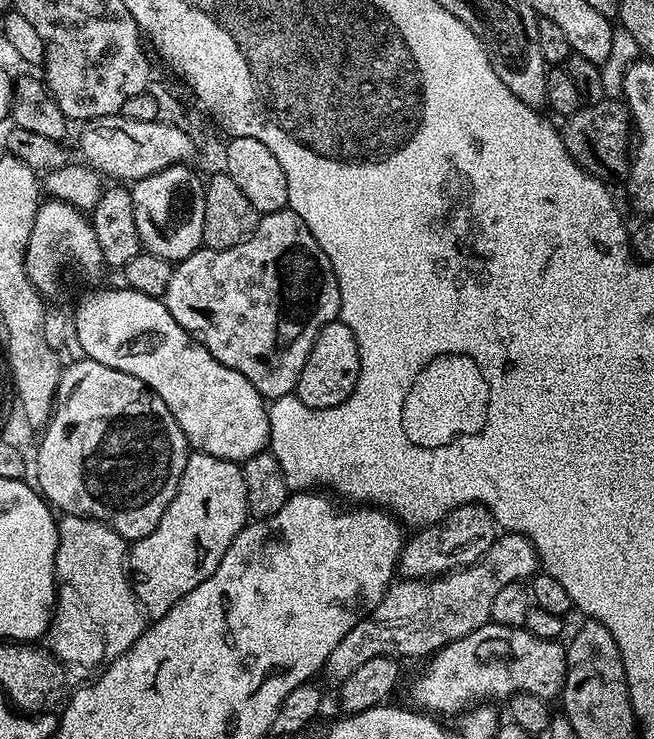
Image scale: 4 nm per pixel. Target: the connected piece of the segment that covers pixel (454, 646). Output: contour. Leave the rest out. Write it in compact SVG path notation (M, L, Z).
M489 622L466 634L466 638L439 648L427 657L425 664L428 665L412 684L411 703L428 714L460 714L473 702L496 702L496 699L504 702L516 692L554 701L564 690L568 653L560 640L538 638L525 627L511 628Z

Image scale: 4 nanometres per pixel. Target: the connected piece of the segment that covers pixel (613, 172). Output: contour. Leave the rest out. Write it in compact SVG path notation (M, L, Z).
M605 98L597 104L584 104L574 115L563 121L562 142L572 163L584 168L589 177L597 182L627 181L630 163L629 120L630 113L619 99Z

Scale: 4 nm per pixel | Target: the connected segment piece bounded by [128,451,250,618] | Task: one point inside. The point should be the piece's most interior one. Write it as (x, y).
(209, 509)

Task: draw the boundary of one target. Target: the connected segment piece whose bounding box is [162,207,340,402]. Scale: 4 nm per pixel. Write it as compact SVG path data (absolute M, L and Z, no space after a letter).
M289 207L277 212L263 213L254 231L248 235L248 239L238 242L238 246L230 246L226 250L197 247L194 254L190 254L173 267L170 284L166 286L166 294L162 299L170 310L174 322L178 322L178 326L185 328L193 338L204 344L214 359L222 362L222 366L226 366L230 370L238 370L238 374L242 374L242 378L246 378L246 382L250 382L250 386L254 386L254 390L258 390L258 394L268 402L295 393L296 383L302 374L302 366L306 366L306 358L314 346L314 338L322 330L322 326L326 326L340 315L338 282L334 270L330 266L330 258L326 258L322 246L318 246L318 242L314 242L314 234L310 234L306 222L302 222L302 218L298 218L298 214Z

